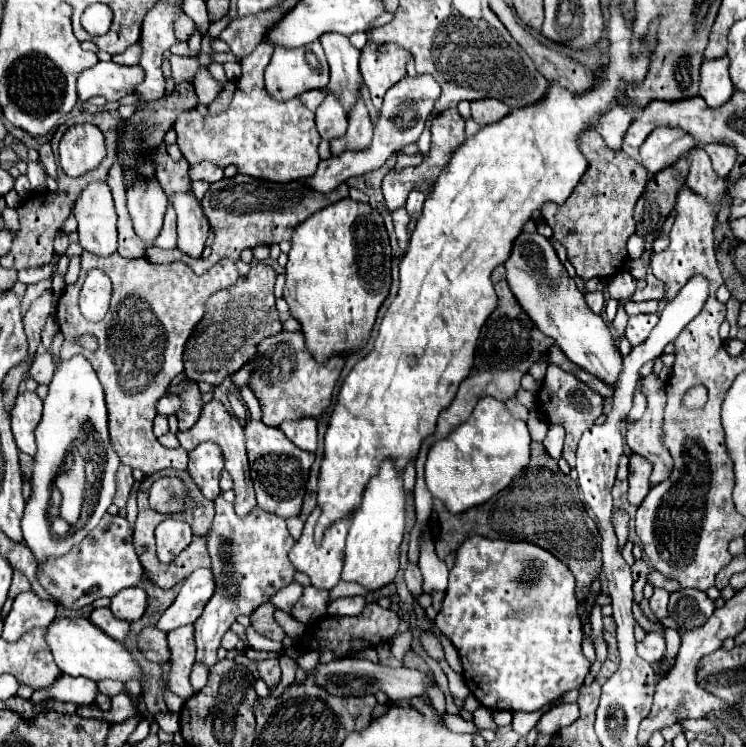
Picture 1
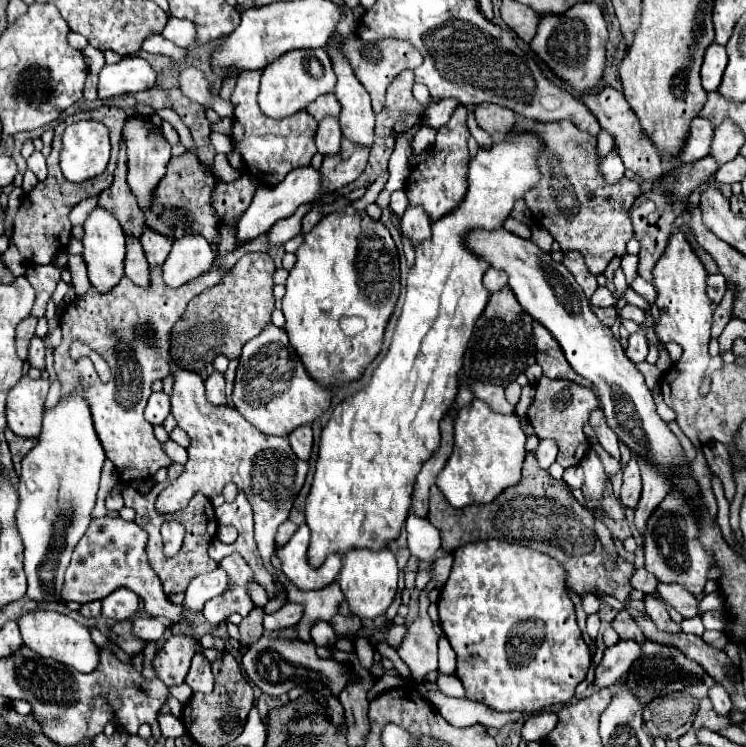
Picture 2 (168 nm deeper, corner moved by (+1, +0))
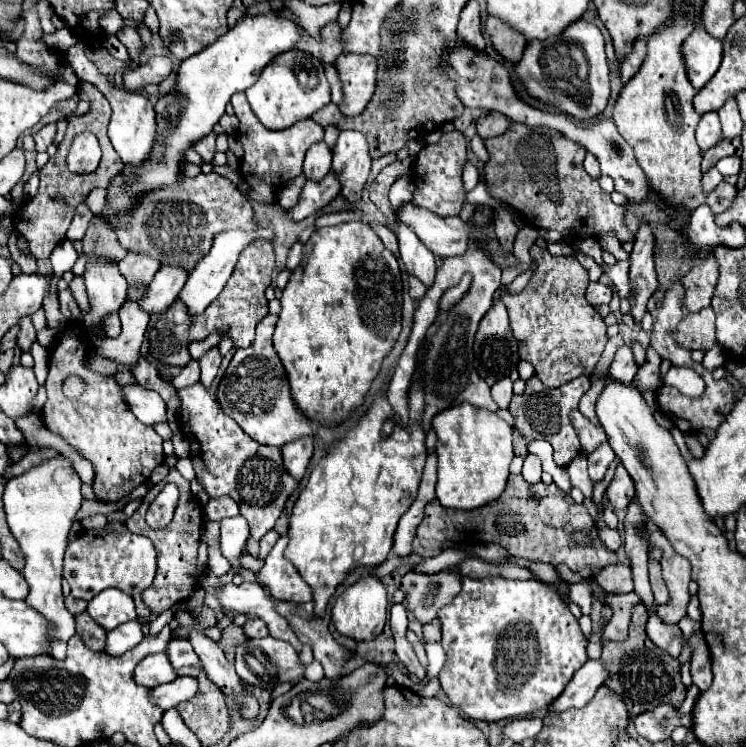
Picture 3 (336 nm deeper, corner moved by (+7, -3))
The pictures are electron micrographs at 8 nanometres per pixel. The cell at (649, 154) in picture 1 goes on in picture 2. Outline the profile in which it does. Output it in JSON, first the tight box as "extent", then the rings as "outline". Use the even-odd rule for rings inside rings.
{"extent":[679,118,715,164],"outline":[[[695,118],[691,122],[691,134],[687,136],[687,146],[683,148],[679,160],[683,164],[693,162],[693,160],[701,160],[711,152],[711,140],[713,140],[713,132],[715,128],[711,128],[713,124],[705,118]]]}

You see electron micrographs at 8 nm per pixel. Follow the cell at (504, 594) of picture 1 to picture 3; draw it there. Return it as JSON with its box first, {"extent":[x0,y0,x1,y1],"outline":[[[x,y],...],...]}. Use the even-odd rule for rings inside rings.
{"extent":[439,577,587,723],"outline":[[[461,577],[461,591],[447,605],[441,607],[439,621],[441,621],[441,633],[443,633],[441,645],[447,651],[447,661],[439,673],[439,679],[441,679],[445,695],[453,703],[453,707],[457,707],[461,711],[461,715],[465,715],[467,719],[481,719],[481,721],[491,723],[491,721],[511,719],[511,717],[525,717],[539,709],[547,709],[565,691],[573,673],[579,667],[583,667],[587,661],[587,639],[579,629],[579,621],[575,619],[575,615],[569,611],[569,607],[559,599],[559,595],[553,589],[549,589],[547,585],[537,583],[537,581],[511,581],[505,577],[483,577],[483,579]]]}

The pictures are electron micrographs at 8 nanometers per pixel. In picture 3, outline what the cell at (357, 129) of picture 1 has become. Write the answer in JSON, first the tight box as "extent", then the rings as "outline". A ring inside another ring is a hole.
{"extent":[287,169,341,221],"outline":[[[331,169],[321,181],[307,181],[295,207],[287,209],[293,221],[303,221],[341,193],[339,175]]]}

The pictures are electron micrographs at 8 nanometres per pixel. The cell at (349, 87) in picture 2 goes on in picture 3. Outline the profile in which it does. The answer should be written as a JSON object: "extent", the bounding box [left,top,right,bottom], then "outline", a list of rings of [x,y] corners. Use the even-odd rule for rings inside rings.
{"extent":[333,131,371,199],"outline":[[[341,131],[333,147],[333,169],[341,179],[341,193],[347,199],[357,199],[371,171],[371,155],[365,133]]]}

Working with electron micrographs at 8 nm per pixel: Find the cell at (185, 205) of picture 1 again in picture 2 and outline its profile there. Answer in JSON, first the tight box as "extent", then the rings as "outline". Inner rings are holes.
{"extent":[163,234,215,288],"outline":[[[187,234],[173,242],[173,250],[163,264],[163,282],[179,288],[211,268],[215,254],[207,240],[199,234]]]}

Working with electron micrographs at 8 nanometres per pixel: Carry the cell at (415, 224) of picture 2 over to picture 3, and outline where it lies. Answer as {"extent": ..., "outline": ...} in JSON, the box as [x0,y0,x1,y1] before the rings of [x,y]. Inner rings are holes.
{"extent":[397,221,437,287],"outline":[[[399,221],[399,229],[397,229],[397,239],[399,239],[399,253],[405,263],[405,269],[409,273],[413,273],[415,277],[419,277],[429,287],[433,283],[435,271],[437,271],[435,255],[401,221]]]}

